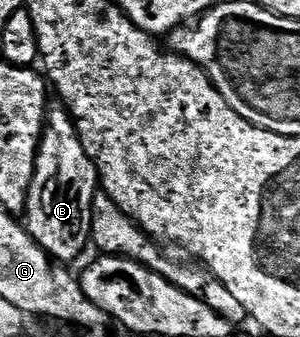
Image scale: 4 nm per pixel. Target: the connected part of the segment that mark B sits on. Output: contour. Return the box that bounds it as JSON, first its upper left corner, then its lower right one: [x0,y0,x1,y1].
[23,105,99,263]

